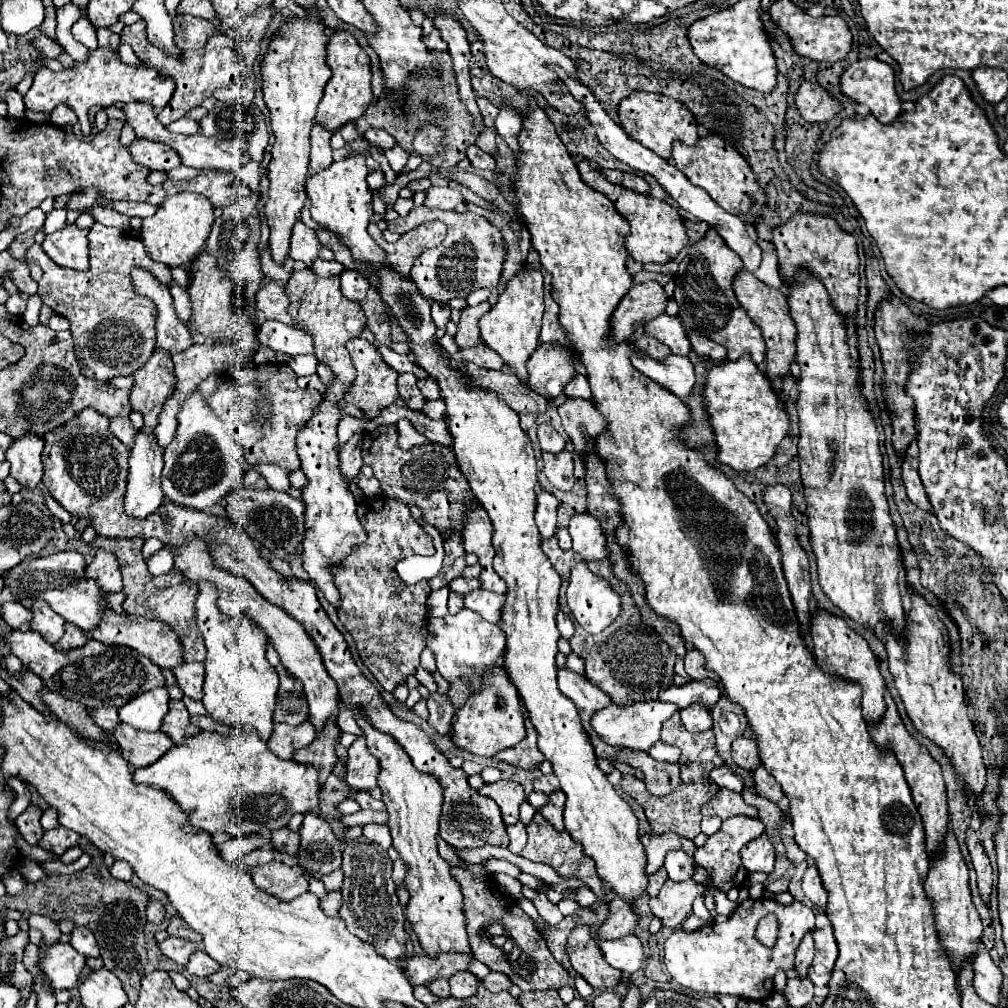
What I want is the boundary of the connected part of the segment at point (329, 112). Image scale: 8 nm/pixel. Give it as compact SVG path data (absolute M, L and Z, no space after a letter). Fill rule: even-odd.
M337 31L331 35L331 41L327 45L327 63L333 69L333 77L325 85L325 93L317 107L315 121L333 131L347 121L359 119L371 103L371 61L349 31Z

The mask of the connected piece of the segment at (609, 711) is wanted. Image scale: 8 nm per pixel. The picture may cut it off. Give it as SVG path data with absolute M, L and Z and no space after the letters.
M637 701L631 703L629 707L615 707L609 705L605 709L601 709L599 713L593 715L591 725L597 731L597 735L609 743L609 745L617 745L617 747L631 747L631 749L639 749L639 751L649 751L661 735L661 727L663 723L677 713L679 707L675 707L673 703L663 703L663 701Z

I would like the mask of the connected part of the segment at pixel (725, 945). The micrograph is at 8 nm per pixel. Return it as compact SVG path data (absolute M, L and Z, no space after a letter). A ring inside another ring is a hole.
M747 899L739 903L739 907L729 915L723 923L707 923L697 931L685 933L677 929L667 941L665 941L665 967L673 981L679 985L701 991L701 993L727 993L735 995L747 1001L765 1001L775 993L773 977L777 971L793 969L795 965L795 951L807 933L807 929L815 927L815 913L803 905L781 905L773 899ZM775 915L779 921L779 933L773 947L765 947L755 939L755 929L759 919ZM739 919L747 921L749 927L743 927Z

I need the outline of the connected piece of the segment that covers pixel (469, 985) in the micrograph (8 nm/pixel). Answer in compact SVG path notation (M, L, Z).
M457 971L455 975L451 975L449 985L451 985L451 995L457 999L471 997L477 991L477 981L469 971Z

